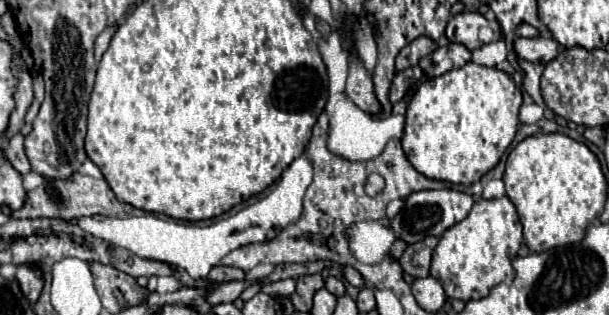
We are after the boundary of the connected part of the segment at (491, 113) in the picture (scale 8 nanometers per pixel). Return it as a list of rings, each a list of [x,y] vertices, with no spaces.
[[[475,62],[429,78],[407,104],[403,152],[413,168],[427,178],[463,186],[479,182],[513,142],[521,102],[521,90],[503,70]]]

